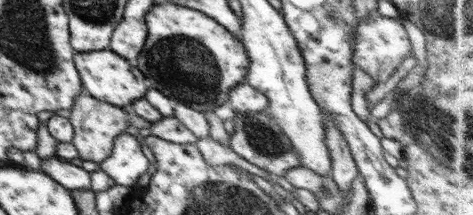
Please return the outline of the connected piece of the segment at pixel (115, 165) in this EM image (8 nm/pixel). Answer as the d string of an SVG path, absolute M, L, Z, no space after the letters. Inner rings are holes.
M120 133L114 139L112 154L100 163L100 169L114 179L115 184L132 188L148 170L151 156L132 134Z

